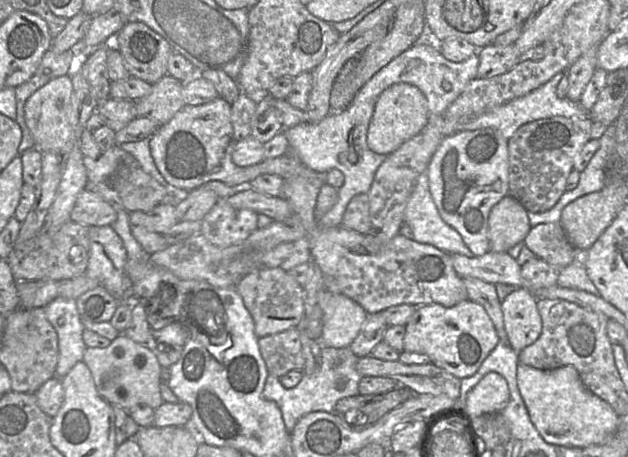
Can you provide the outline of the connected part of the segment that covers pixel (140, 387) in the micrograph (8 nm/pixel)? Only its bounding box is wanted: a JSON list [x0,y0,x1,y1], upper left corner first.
[83,334,164,411]

